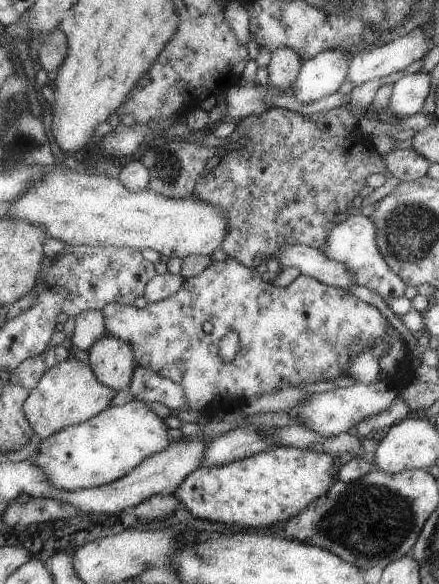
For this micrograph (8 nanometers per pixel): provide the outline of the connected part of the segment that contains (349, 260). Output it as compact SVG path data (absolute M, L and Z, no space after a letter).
M356 211L355 215L349 215L345 221L333 225L333 229L329 231L329 235L327 235L325 243L323 243L323 255L327 259L343 263L347 269L351 269L357 285L375 291L382 299L401 297L406 285L404 281L401 281L400 277L397 277L396 273L389 269L388 263L381 257L380 250L377 249L376 231L372 218L363 216Z

